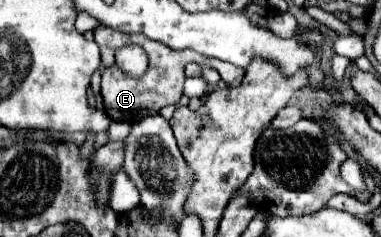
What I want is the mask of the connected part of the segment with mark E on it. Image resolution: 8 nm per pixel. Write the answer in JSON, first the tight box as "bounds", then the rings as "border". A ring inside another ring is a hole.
{"bounds":[94,27,244,123],"border":[[[98,27],[94,29],[94,41],[98,45],[106,45],[110,49],[120,49],[124,45],[140,45],[146,55],[148,55],[148,69],[140,79],[134,79],[116,66],[103,69],[101,73],[100,94],[104,99],[104,111],[110,119],[114,121],[126,121],[126,123],[136,123],[136,119],[144,119],[148,115],[158,113],[162,107],[166,105],[176,105],[182,97],[182,87],[184,87],[184,65],[190,61],[196,63],[206,63],[210,67],[214,67],[222,81],[228,83],[228,87],[238,87],[242,83],[244,71],[232,63],[224,63],[220,59],[212,59],[206,55],[200,55],[192,49],[184,49],[184,51],[172,51],[170,47],[164,47],[164,43],[152,41],[146,35],[128,35],[128,33],[120,33],[120,31],[112,31],[110,27]]]}

